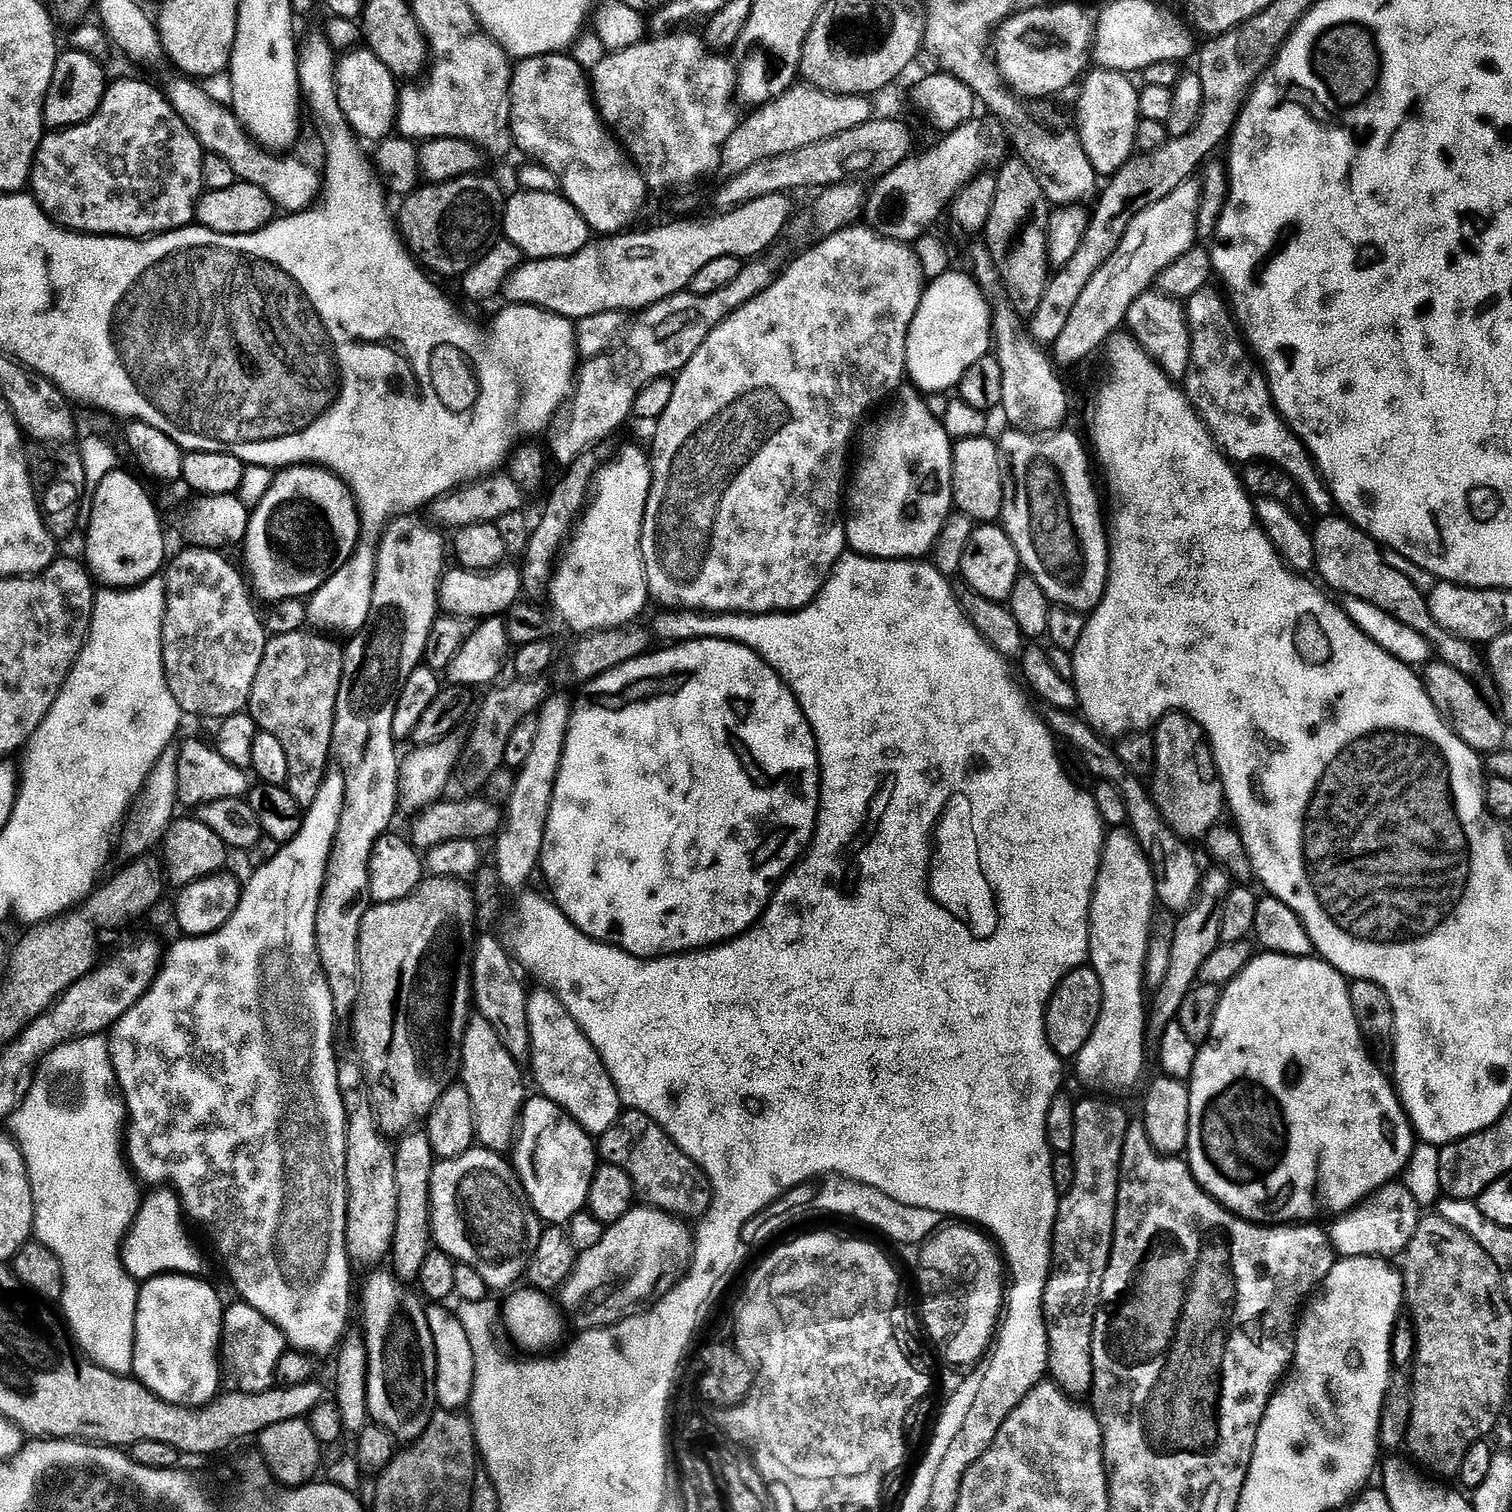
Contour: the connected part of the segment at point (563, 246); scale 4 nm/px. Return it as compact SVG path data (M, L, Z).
M517 191L517 196L509 195L504 206L503 235L525 257L533 260L553 260L559 256L573 256L578 254L590 242L590 229L588 223L582 218L582 214L559 191L552 193L536 193Z

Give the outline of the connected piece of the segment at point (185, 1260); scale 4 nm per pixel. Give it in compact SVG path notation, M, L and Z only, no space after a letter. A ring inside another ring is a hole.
M158 1190L156 1194L145 1195L136 1219L133 1220L122 1245L124 1269L137 1282L154 1276L179 1274L199 1277L204 1268L204 1260L198 1249L192 1245L188 1232L184 1229L186 1217L182 1211L179 1196L172 1190Z

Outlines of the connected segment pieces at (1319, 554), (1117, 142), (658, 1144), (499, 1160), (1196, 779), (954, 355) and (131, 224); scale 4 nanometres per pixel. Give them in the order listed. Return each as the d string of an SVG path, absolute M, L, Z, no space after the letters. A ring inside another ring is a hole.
M1333 514L1323 517L1315 525L1312 541L1316 551L1315 571L1320 572L1321 578L1325 580L1323 583L1329 589L1337 588L1344 596L1353 596L1370 602L1378 606L1378 610L1410 626L1410 630L1428 639L1438 656L1440 652L1439 659L1443 663L1454 666L1454 670L1458 670L1462 675L1476 678L1480 671L1485 671L1486 660L1481 649L1474 646L1470 640L1463 640L1461 636L1450 634L1434 620L1427 595L1420 592L1418 586L1414 586L1414 582L1406 578L1406 574L1398 574L1398 570L1394 570L1394 566L1386 562L1381 545L1377 544L1367 532L1356 527L1343 515Z
M1099 66L1093 67L1093 72L1089 71L1087 75L1083 77L1084 85L1080 88L1080 97L1076 100L1076 125L1074 125L1075 131L1079 133L1082 146L1085 148L1086 156L1093 164L1093 168L1096 171L1096 175L1100 178L1110 178L1115 172L1123 166L1128 160L1131 160L1134 153L1137 151L1136 147L1136 127L1139 126L1139 122L1142 119L1140 115L1140 93L1137 85L1132 85L1127 75L1122 72L1115 72L1112 68L1101 68Z
M635 1110L621 1111L614 1126L599 1136L598 1156L603 1163L618 1166L630 1174L630 1182L634 1182L637 1197L649 1208L657 1208L659 1212L668 1212L688 1222L699 1221L712 1209L712 1183L708 1181L708 1176L669 1138L668 1132L662 1130L662 1126L658 1126L658 1122L646 1114Z
M474 1146L466 1154L462 1154L453 1160L440 1160L434 1166L432 1171L432 1181L430 1182L430 1198L432 1199L432 1239L435 1247L442 1249L446 1254L450 1254L457 1264L469 1264L474 1266L474 1270L478 1270L478 1274L482 1274L482 1278L486 1282L489 1290L496 1288L508 1288L511 1284L516 1284L525 1279L528 1264L532 1260L533 1254L538 1250L540 1237L542 1233L542 1221L540 1215L534 1210L534 1206L530 1202L530 1198L526 1194L526 1190L520 1181L520 1175L516 1172L515 1167L511 1163L504 1161L505 1157L498 1152L491 1152L489 1148L481 1148Z
M1170 712L1154 728L1156 777L1150 780L1152 802L1160 811L1160 816L1168 824L1170 831L1185 842L1203 841L1213 828L1221 823L1220 815L1225 815L1224 783L1218 778L1216 759L1212 746L1204 735L1204 728L1197 720L1191 720L1182 712Z
M949 270L935 277L925 287L914 322L910 322L904 366L907 379L913 380L924 394L951 393L951 388L953 391L959 385L966 370L989 355L994 344L992 306L984 289L964 272Z
M120 80L109 83L108 92L100 109L85 124L73 128L52 130L44 137L40 148L36 151L36 160L32 164L30 181L31 195L36 197L40 207L52 217L55 223L69 232L78 232L89 236L123 236L125 238L151 238L166 232L174 232L177 228L189 227L196 220L197 205L206 189L204 187L204 157L206 153L200 139L186 126L186 122L172 108L167 95L160 92L152 84L144 80Z

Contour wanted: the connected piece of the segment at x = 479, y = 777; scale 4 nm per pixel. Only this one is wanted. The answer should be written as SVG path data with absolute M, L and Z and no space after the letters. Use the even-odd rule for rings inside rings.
M516 678L513 681L513 684L501 683L499 686L489 687L487 689L488 697L481 704L479 701L478 711L475 713L475 716L477 715L476 726L468 748L466 746L468 766L464 773L462 770L448 785L447 795L451 799L466 800L479 797L483 793L486 782L490 782L490 774L505 767L504 755L506 754L506 742L510 742L510 734L514 734L514 730L518 730L518 726L526 717L536 716L550 695L550 689L544 685L543 679Z

